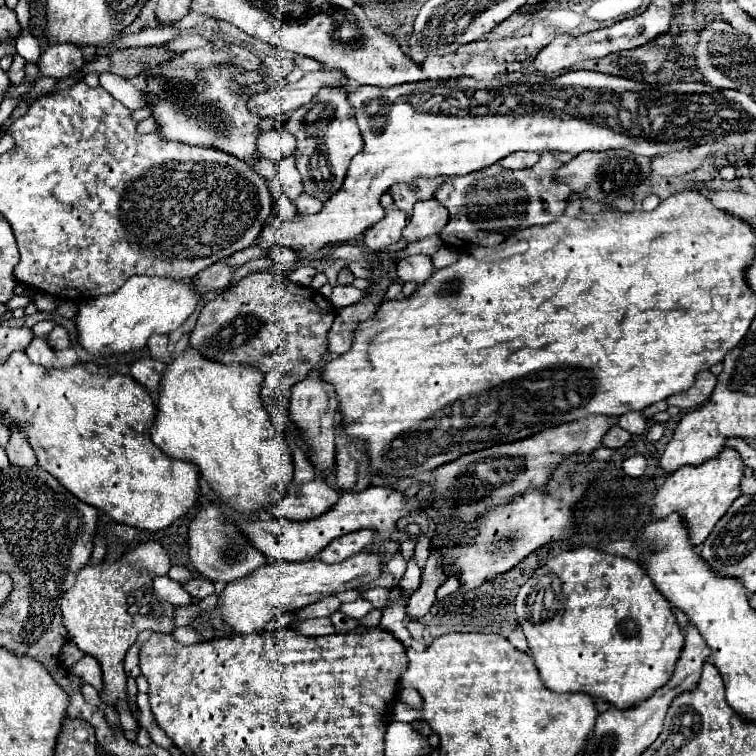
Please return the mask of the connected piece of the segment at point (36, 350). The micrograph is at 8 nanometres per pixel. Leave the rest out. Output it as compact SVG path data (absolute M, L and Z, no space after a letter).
M45 336L33 338L33 342L31 342L29 348L25 350L25 354L29 356L29 360L31 360L33 364L39 364L39 366L43 366L43 368L51 368L53 358L55 358L55 350L49 348Z

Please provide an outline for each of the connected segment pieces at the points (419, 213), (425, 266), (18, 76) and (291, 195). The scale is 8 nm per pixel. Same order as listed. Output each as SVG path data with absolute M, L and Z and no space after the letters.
M431 198L427 202L417 202L413 208L411 222L403 230L403 238L411 244L425 236L439 234L447 224L447 220L449 220L449 212L437 200Z
M417 254L417 256L409 256L397 262L397 276L401 282L417 282L423 284L427 280L427 276L433 274L433 262L429 256L425 254Z
M15 54L13 66L11 66L11 70L9 70L7 74L9 74L9 80L11 80L13 86L21 84L21 80L23 80L23 76L25 76L25 58L21 58L19 54Z
M293 156L277 162L275 181L279 185L281 193L287 196L289 200L295 200L303 192L303 182L301 182L301 176L297 174Z

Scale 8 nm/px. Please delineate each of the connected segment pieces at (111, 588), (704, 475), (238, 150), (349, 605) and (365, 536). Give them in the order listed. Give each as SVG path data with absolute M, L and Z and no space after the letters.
M147 542L135 548L133 552L125 554L121 560L115 560L111 564L101 562L95 566L85 566L77 574L75 586L65 592L61 600L61 614L63 624L71 636L71 640L77 644L77 648L89 656L93 656L101 664L103 672L103 690L99 692L99 700L105 706L117 706L115 702L125 700L127 696L127 676L123 672L123 660L127 650L135 644L137 636L143 630L151 632L163 632L171 634L175 629L174 607L168 603L160 603L151 607L154 617L129 614L127 602L137 590L153 591L153 578L157 574L167 574L171 568L167 552L157 542Z
M731 448L719 454L719 458L707 460L701 466L683 466L677 472L669 474L665 484L655 494L653 506L649 510L651 520L663 520L665 516L679 514L689 530L689 538L693 546L699 546L717 524L717 520L727 512L733 500L741 494L739 482L743 478L743 462L739 454Z
M221 66L221 68L207 68L199 76L205 80L203 86L197 88L181 88L175 90L173 96L157 98L149 96L151 102L151 114L161 124L159 134L165 140L181 140L185 144L199 144L199 146L211 146L219 148L223 152L229 152L247 164L253 164L253 158L257 158L257 124L259 116L253 116L247 110L247 98L249 96L237 96L235 90L241 88L237 82L233 82L233 74L241 72L235 66Z
M357 598L357 600L353 600L353 602L345 602L345 604L341 604L341 608L339 608L339 612L343 612L345 616L357 618L357 620L365 618L371 610L373 610L373 606L371 606L371 602L365 600L365 598Z
M359 530L359 532L351 532L347 536L335 538L331 544L327 544L327 548L323 548L323 554L319 554L319 558L323 562L343 562L347 560L351 554L357 554L359 550L365 550L367 544L371 544L373 540L373 532L371 530Z

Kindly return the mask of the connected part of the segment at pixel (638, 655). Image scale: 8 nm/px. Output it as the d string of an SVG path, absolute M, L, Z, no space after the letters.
M593 548L567 550L567 552L561 552L555 558L547 560L547 564L541 566L539 570L535 570L535 574L527 580L527 584L523 584L519 588L519 594L515 600L515 612L519 616L519 626L523 628L523 632L527 636L529 650L535 658L539 676L549 690L553 690L553 692L583 692L593 698L603 698L605 702L609 702L615 708L633 708L633 704L639 704L639 700L647 700L647 696L651 696L651 692L657 692L661 688L661 684L665 684L671 678L671 672L675 672L675 664L677 664L683 644L685 644L685 636L683 636L681 628L677 626L671 602L661 596L661 592L651 582L649 574L637 562L633 562L629 558L615 558L615 556L609 556L609 554L593 550Z

